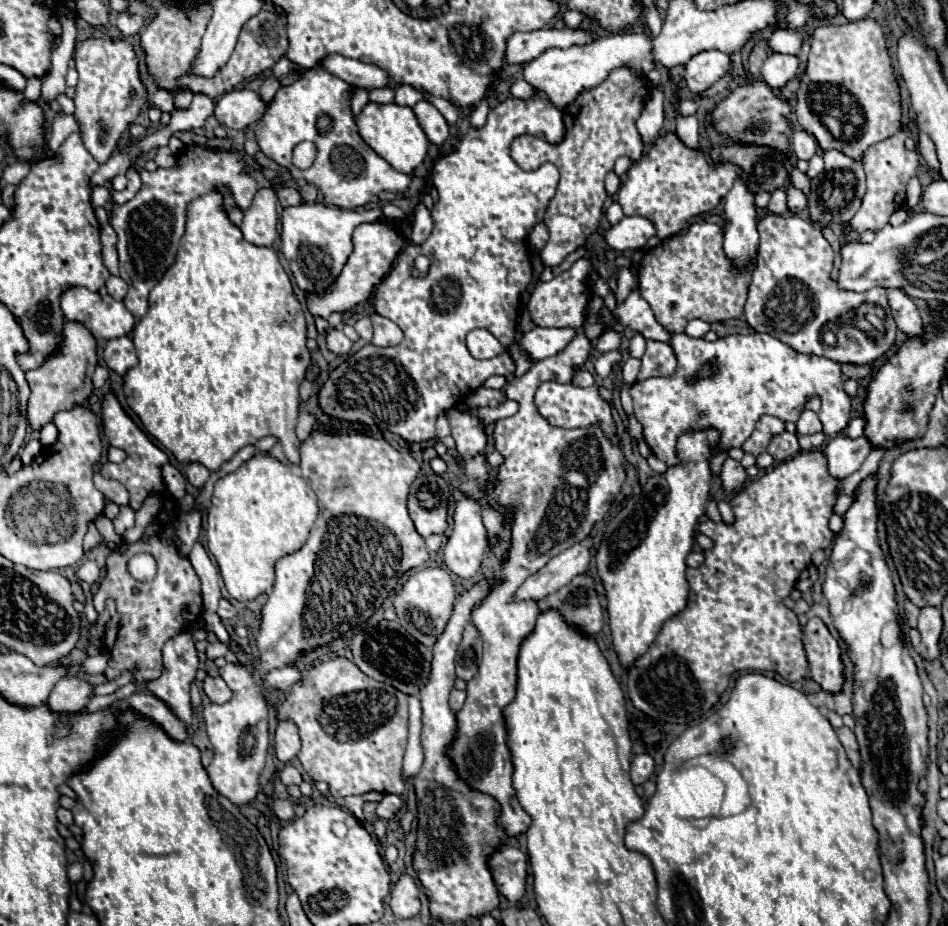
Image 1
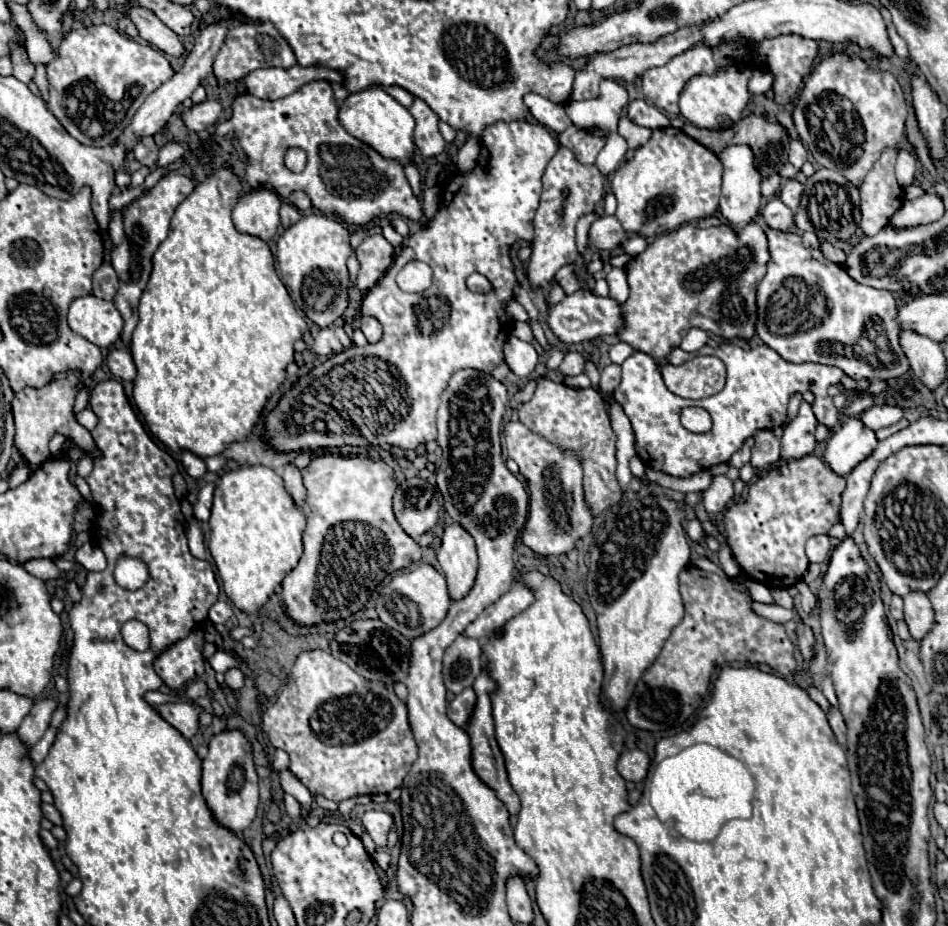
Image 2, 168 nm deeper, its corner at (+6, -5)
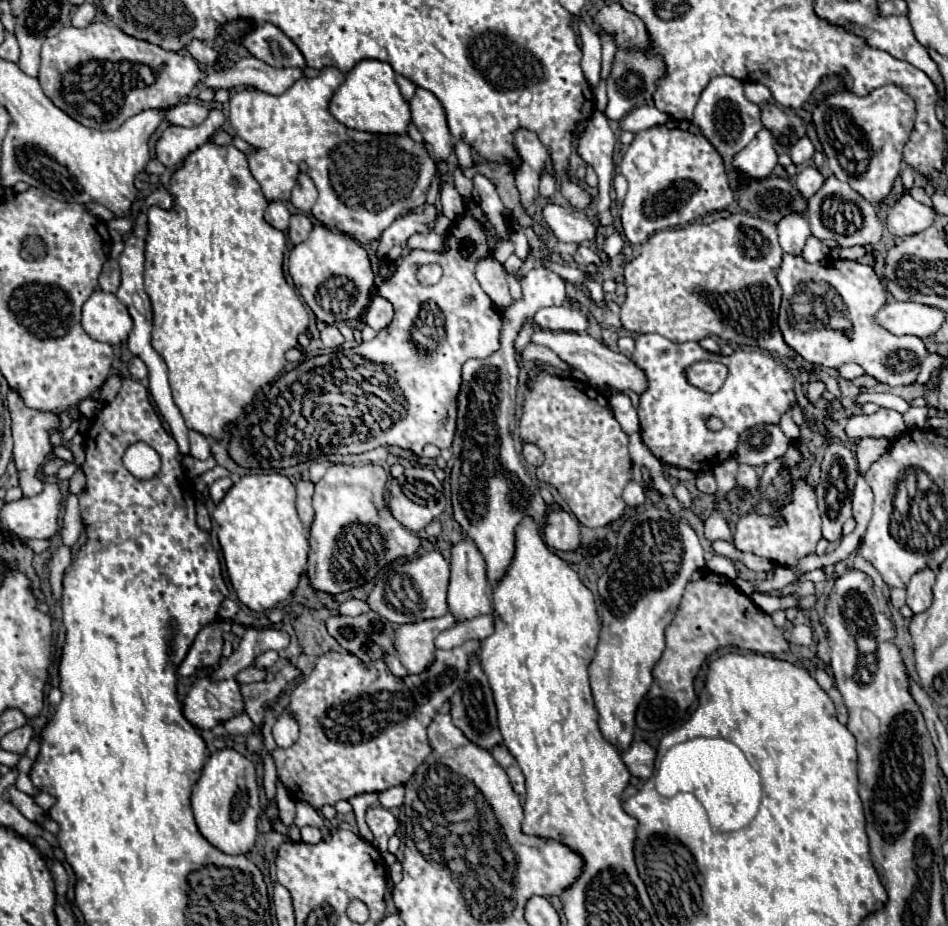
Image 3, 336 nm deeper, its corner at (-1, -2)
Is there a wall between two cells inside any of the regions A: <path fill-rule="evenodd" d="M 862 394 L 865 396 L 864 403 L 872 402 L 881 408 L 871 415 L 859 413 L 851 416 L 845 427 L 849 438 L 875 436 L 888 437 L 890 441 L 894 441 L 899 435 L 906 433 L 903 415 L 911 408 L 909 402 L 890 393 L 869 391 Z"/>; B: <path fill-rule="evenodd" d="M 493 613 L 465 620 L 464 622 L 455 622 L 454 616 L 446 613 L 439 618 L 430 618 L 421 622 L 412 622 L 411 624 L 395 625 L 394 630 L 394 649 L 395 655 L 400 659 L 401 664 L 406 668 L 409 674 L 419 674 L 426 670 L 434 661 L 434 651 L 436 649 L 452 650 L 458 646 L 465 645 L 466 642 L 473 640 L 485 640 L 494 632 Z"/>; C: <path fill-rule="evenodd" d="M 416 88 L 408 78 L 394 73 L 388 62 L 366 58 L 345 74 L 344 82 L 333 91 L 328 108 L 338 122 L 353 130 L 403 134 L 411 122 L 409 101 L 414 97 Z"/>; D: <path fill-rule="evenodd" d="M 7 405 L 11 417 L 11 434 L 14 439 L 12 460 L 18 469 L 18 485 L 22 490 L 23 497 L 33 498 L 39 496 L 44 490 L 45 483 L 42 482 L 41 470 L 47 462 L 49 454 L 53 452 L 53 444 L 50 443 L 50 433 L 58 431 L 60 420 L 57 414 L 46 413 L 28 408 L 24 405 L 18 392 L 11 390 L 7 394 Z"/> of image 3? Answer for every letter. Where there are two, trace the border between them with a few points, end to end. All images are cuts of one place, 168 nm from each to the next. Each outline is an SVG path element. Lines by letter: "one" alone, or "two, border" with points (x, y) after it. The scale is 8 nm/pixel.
A: two, border (881, 407), (890, 407), (903, 414)
B: two, border (456, 623), (444, 629), (433, 640), (433, 644), (437, 648)
C: two, border (396, 74), (395, 81), (399, 92), (408, 101)
D: one

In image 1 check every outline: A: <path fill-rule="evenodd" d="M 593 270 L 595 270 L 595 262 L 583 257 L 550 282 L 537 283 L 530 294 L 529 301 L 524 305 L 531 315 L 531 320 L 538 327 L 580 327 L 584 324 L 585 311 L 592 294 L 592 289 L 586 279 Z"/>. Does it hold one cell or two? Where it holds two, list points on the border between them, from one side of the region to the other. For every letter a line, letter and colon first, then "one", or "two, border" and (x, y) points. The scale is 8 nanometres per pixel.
A: one

